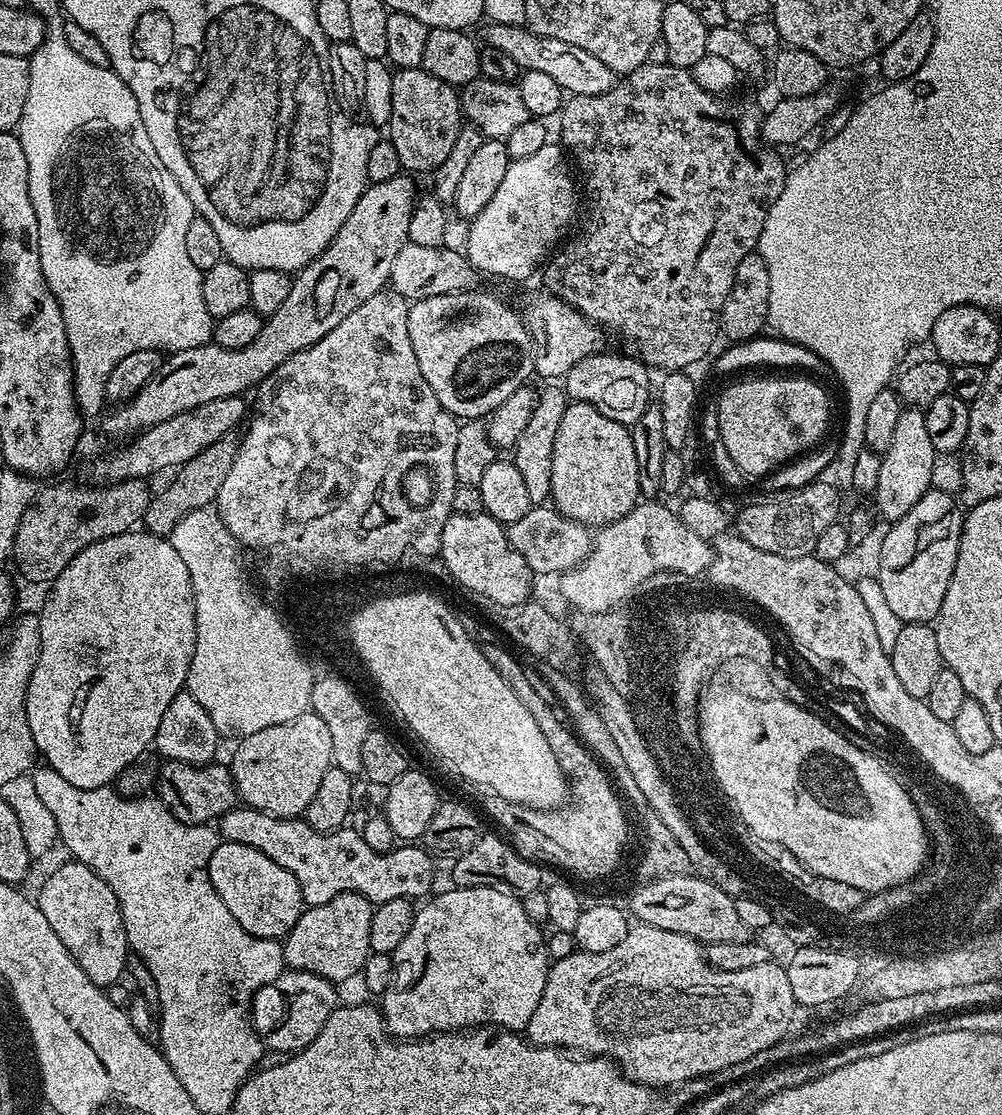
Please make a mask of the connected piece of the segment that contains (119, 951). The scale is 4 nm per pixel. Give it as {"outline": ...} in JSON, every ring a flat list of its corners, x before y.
{"outline":[[67,862,60,864,44,880,38,895,38,907,46,914,46,922,62,938,62,946,86,970,86,978,99,988,108,990,115,985,124,967,128,964,130,949,126,930,122,922,122,914,118,906,118,898,114,898,114,890,106,886,106,882,90,866]]}

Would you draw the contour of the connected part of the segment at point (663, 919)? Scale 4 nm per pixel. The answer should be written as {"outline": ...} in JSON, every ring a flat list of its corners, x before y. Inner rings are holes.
{"outline":[[697,877,694,880,660,880,636,892,631,915,641,925,658,930,670,930,699,942,704,946,716,943,742,943,750,936,750,929,738,918,735,899,723,892,719,883]]}

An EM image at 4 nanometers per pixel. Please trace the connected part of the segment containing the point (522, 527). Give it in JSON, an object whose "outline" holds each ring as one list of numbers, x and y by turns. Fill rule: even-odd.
{"outline":[[533,506,529,512,522,514,522,518,518,518,518,522,507,525,506,531,510,546,526,558,526,566,530,566,537,577,548,576,551,572,569,572,592,555,593,533,588,533,591,531,585,525,566,518,552,506]]}

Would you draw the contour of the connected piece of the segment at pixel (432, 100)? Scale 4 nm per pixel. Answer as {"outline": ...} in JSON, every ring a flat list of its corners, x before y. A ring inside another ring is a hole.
{"outline":[[423,67,402,68,394,75,394,106,386,125,387,139,398,150,401,169,405,173,432,172,452,156,460,140,462,113,457,89,434,78]]}

